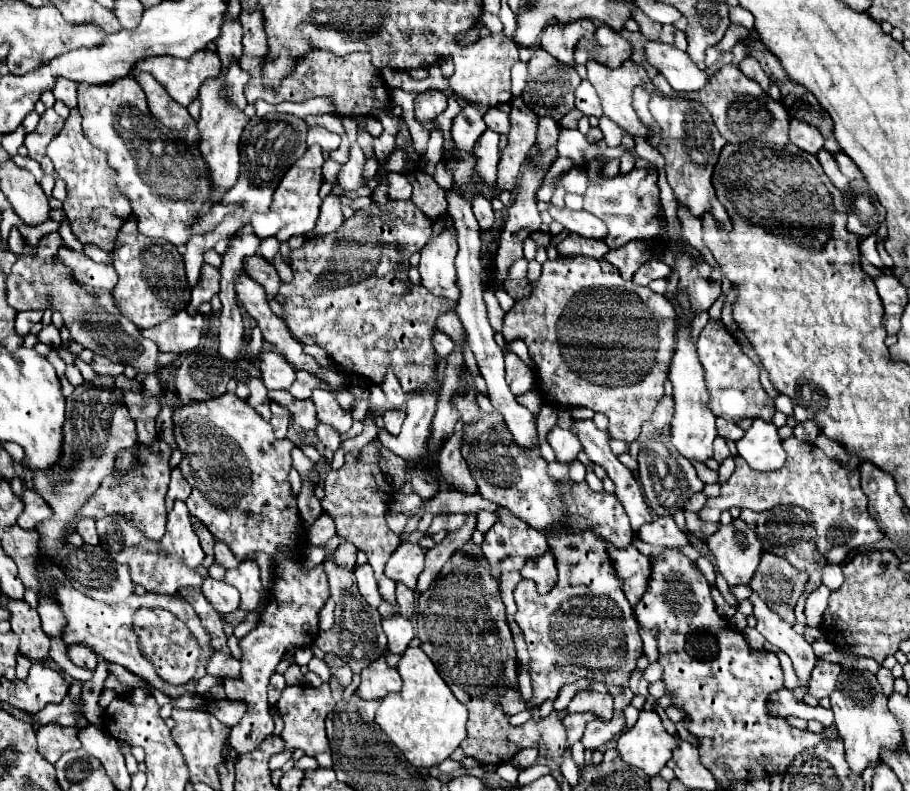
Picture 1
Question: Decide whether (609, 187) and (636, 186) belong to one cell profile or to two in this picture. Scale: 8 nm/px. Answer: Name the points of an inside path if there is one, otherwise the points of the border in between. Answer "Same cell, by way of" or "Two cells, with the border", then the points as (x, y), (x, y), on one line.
Same cell, by way of (622, 187)

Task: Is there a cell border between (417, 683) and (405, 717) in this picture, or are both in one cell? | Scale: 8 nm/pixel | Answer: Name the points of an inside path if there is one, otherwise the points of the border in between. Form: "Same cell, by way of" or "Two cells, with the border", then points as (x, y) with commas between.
Same cell, by way of (413, 701)

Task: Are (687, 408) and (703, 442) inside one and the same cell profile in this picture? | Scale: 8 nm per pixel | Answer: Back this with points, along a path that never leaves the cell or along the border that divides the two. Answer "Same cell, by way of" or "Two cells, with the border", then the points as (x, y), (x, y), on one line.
Same cell, by way of (709, 433), (704, 442)

